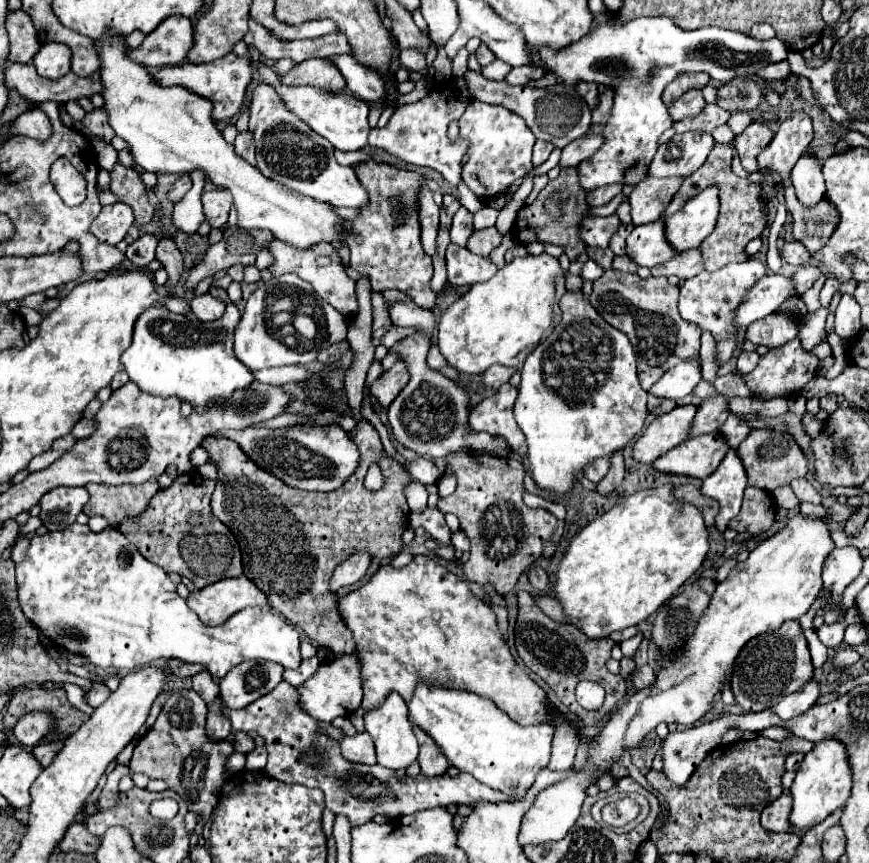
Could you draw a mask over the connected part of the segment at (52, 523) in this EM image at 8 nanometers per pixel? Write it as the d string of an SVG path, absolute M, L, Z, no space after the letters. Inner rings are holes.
M56 488L44 494L40 500L40 520L50 530L64 530L76 522L76 516L82 512L88 502L86 488Z

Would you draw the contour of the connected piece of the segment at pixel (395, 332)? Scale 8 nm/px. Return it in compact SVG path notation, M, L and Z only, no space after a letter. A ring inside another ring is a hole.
M392 326L382 338L372 338L372 342L374 342L374 346L382 344L386 348L392 348L396 342L400 342L402 338L406 338L406 336L414 334L414 332L420 332L420 328L400 328L400 326Z

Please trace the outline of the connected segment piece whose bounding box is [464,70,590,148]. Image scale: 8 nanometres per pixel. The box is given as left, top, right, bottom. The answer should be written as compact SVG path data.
M468 70L464 74L464 80L468 88L474 90L476 100L486 104L500 104L506 110L512 110L520 118L524 118L526 126L532 130L532 134L540 140L552 142L558 148L564 148L572 140L584 136L590 126L590 108L588 104L576 94L572 86L566 84L554 84L554 88L540 88L540 86L512 86L508 82L494 82L484 78L482 74L476 74Z

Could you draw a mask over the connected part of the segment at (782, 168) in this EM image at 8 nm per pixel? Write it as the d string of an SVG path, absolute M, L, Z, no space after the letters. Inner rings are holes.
M792 112L792 116L780 126L774 140L758 156L762 168L774 168L782 178L788 178L792 166L812 140L812 120L804 112Z

